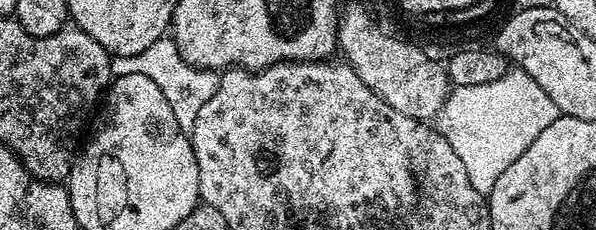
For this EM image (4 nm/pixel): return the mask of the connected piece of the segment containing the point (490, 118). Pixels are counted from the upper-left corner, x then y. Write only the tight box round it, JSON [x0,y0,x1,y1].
[438,68,556,195]

